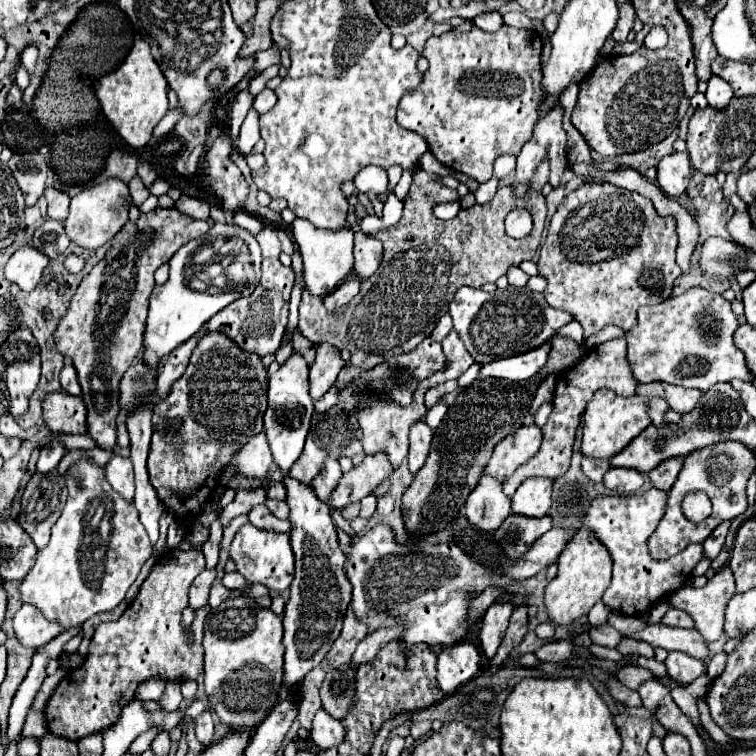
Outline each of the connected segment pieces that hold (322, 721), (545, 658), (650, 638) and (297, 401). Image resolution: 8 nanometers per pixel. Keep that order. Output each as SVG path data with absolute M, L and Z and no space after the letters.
M323 708L315 714L313 718L313 728L311 728L311 740L319 750L329 750L341 744L345 738L345 730L339 720L333 720Z
M559 640L559 642L547 642L545 646L541 646L539 650L535 650L535 656L541 662L559 662L569 658L571 652L573 652L573 644Z
M649 624L643 630L631 636L633 640L643 640L653 648L663 648L667 652L685 652L693 658L707 658L707 644L703 644L701 634L697 630L683 630L683 628L669 628L663 624Z
M293 352L287 358L287 362L281 364L281 368L269 378L269 394L267 394L269 406L265 412L265 434L273 452L273 460L283 472L287 472L293 466L297 456L301 456L305 436L309 432L309 420L313 416L313 400L309 396L307 374L309 364L301 354Z

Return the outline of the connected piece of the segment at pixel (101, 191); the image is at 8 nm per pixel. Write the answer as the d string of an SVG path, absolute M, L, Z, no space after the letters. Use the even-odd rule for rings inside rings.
M105 180L105 184L85 186L77 196L71 198L71 212L65 220L65 234L73 244L85 250L97 250L107 244L125 226L131 208L129 188L121 180Z

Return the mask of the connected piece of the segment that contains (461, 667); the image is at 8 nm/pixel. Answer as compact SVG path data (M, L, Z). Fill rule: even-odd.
M459 642L445 648L437 660L437 686L445 696L453 694L461 684L477 676L481 670L481 654L471 642Z

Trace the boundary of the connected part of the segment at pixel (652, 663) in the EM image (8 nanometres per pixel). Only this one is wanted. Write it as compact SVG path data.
M639 656L637 664L638 666L647 668L658 678L668 677L664 663L656 661L655 658Z

